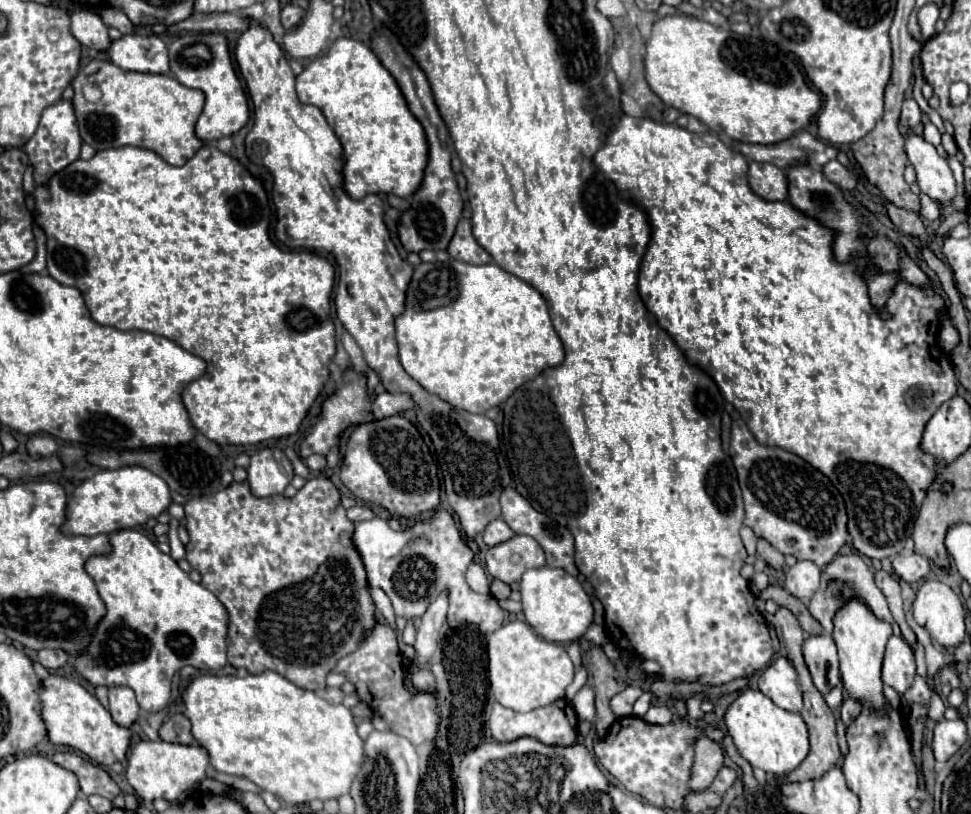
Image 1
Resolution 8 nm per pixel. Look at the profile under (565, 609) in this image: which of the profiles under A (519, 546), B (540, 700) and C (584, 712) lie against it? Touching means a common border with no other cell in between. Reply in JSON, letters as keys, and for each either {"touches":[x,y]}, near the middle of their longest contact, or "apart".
{"A":{"touches":[527,570]},"B":{"touches":[541,636]},"C":"apart"}

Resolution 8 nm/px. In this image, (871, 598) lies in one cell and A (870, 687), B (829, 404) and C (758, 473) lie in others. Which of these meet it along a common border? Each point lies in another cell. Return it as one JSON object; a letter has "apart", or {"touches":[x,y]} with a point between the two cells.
{"A":{"touches":[866,604]},"B":{"touches":[860,555]},"C":{"touches":[831,560]}}

